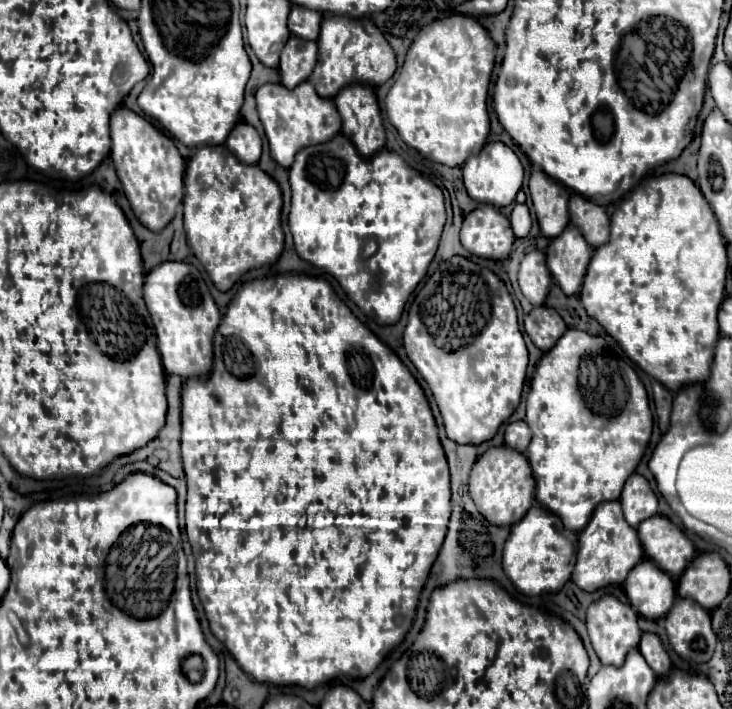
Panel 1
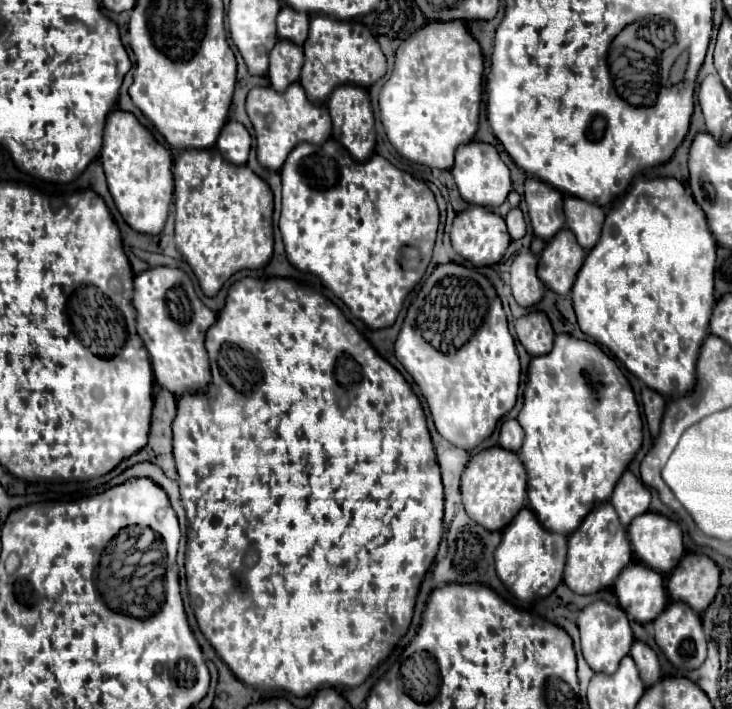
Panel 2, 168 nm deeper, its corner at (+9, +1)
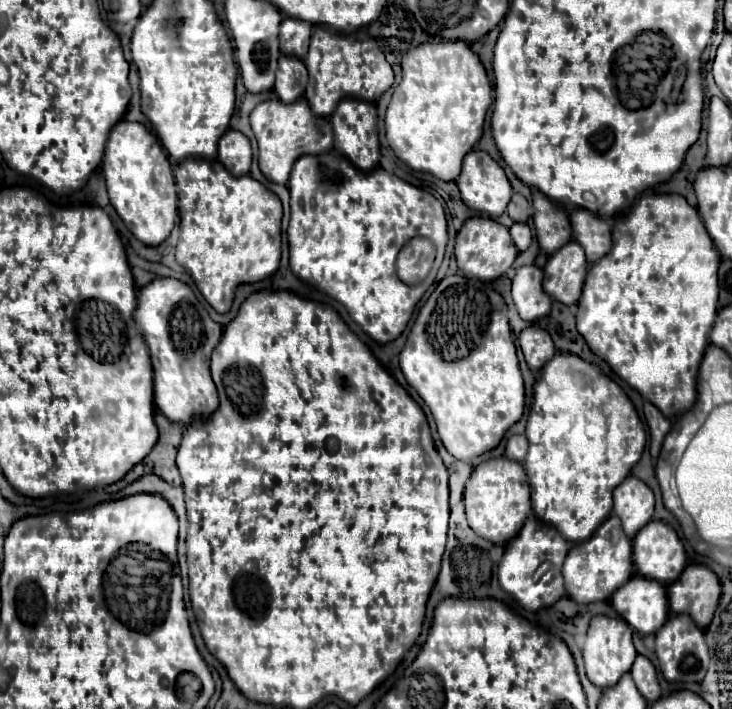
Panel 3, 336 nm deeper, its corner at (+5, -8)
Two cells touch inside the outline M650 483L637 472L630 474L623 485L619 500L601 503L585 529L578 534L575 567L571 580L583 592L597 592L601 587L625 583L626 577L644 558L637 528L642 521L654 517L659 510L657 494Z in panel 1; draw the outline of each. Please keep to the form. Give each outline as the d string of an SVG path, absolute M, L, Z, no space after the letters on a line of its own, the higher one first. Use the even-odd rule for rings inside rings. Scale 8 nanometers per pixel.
M637 472L627 477L619 503L623 509L623 517L631 527L638 528L639 523L657 514L659 499L652 490L645 477Z
M619 500L597 505L585 529L579 532L577 541L578 550L571 580L583 592L593 593L601 587L622 585L632 568L644 558L637 528L631 527L624 519Z

